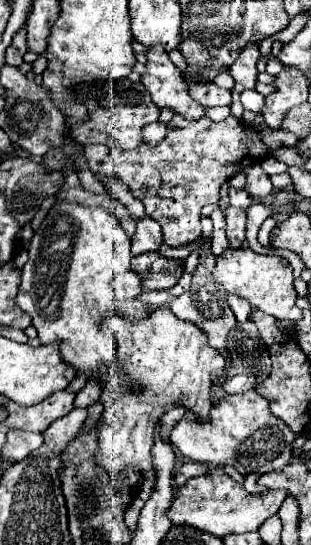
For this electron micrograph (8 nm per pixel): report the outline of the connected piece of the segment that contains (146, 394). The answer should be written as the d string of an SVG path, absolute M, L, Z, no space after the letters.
M161 307L149 313L147 319L129 321L125 317L109 317L103 325L103 331L109 331L117 337L119 343L119 367L107 367L101 373L105 403L105 425L99 431L99 453L97 463L103 465L111 477L119 475L127 465L137 463L141 471L149 471L149 451L153 445L153 425L163 417L167 407L185 405L189 411L197 413L201 419L209 419L211 409L211 375L221 375L225 369L225 357L207 343L207 333L201 331L195 323L179 319L171 309Z

